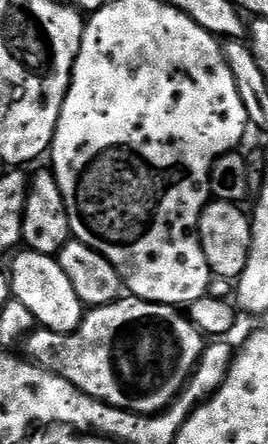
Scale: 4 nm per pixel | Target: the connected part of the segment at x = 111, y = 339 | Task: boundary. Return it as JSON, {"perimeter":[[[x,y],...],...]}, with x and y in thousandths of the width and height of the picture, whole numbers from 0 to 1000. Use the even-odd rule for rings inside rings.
{"perimeter":[[[489,664],[407,687],[332,694],[306,727],[272,750],[205,750],[138,736],[104,752],[101,802],[160,831],[183,831],[224,849],[243,849],[276,872],[369,903],[410,908],[444,921],[481,921],[504,930],[590,930],[623,917],[731,831],[761,795],[769,761],[739,736],[653,687],[593,687]]]}

